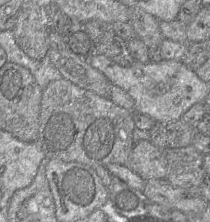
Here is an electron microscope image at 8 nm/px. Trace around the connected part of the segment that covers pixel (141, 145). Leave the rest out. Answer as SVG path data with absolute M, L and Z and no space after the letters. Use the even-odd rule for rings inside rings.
M141 139L134 144L126 165L145 181L167 177L165 151L150 140Z

